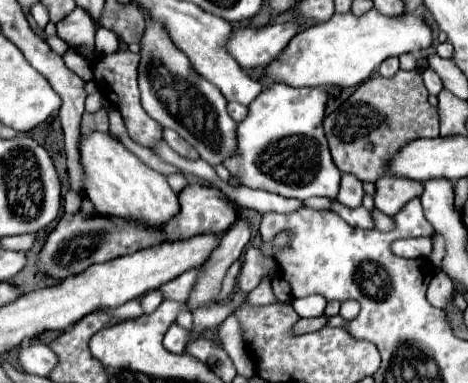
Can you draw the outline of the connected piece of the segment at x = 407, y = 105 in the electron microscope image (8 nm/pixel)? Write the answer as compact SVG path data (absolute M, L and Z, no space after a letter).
M399 69L391 79L371 77L363 81L357 91L323 121L329 151L337 169L355 175L359 181L377 181L385 175L387 159L399 147L419 137L433 137L427 133L439 133L437 109L429 105L427 97L429 93L417 69Z

